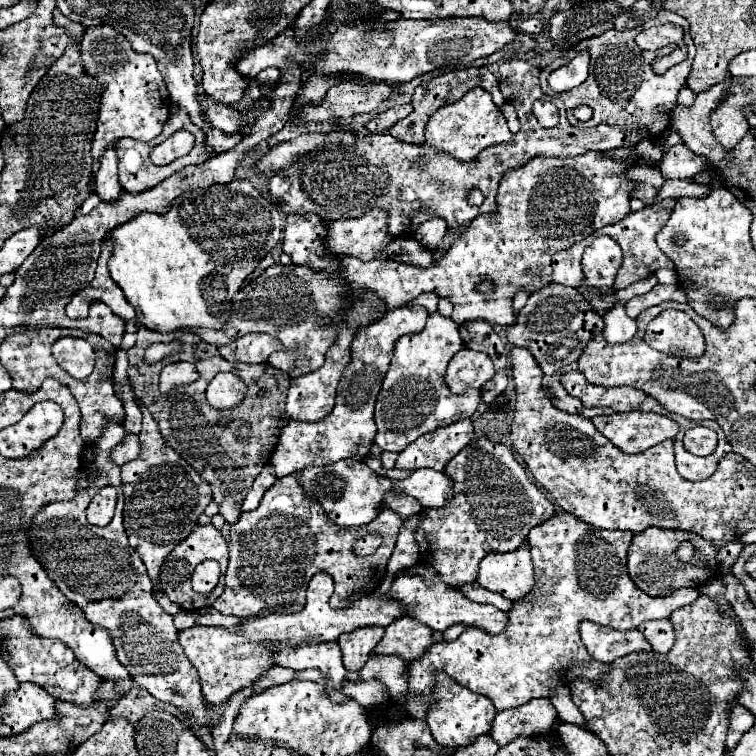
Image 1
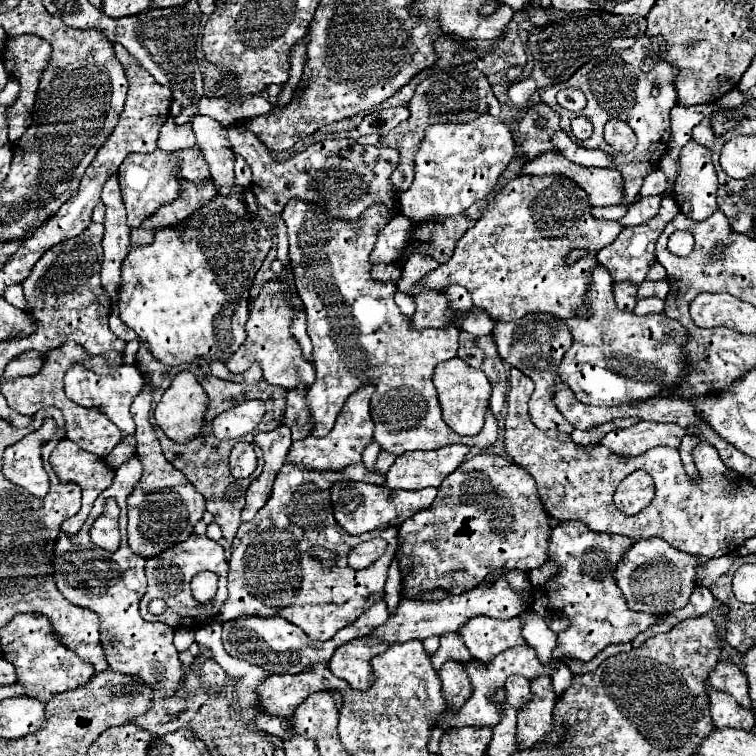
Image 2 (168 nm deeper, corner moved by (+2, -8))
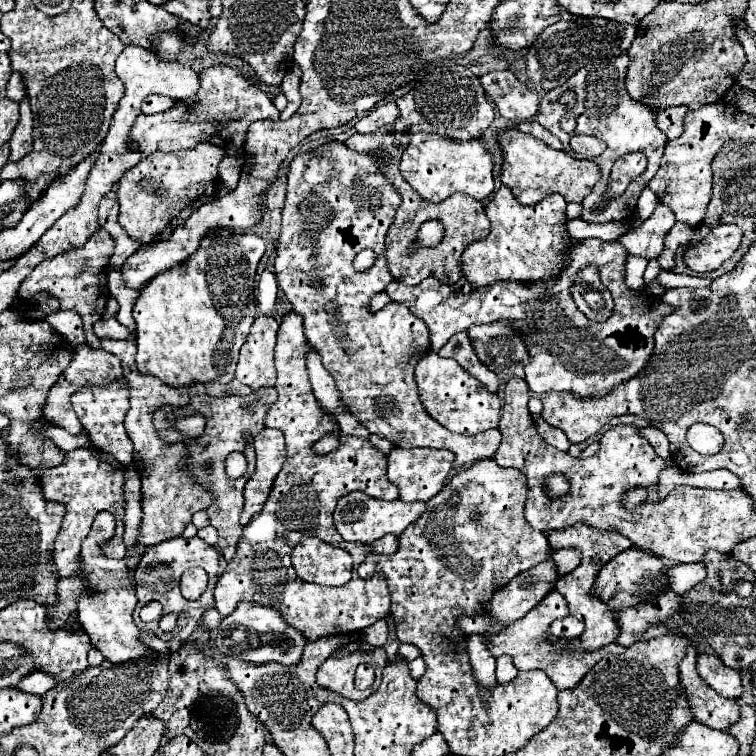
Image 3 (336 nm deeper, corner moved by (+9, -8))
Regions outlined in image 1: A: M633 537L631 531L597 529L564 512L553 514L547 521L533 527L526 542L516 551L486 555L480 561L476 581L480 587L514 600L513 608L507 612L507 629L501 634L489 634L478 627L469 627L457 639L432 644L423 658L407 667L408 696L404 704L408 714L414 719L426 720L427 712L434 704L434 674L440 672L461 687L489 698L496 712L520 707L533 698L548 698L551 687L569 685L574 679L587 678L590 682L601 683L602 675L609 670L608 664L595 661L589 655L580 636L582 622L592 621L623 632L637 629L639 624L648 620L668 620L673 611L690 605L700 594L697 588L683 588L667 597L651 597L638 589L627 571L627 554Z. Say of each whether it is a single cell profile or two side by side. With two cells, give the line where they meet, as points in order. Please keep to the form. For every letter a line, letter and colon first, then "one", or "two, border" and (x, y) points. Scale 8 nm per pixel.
A: two, border (526, 542), (533, 565), (533, 586), (527, 594), (514, 600)

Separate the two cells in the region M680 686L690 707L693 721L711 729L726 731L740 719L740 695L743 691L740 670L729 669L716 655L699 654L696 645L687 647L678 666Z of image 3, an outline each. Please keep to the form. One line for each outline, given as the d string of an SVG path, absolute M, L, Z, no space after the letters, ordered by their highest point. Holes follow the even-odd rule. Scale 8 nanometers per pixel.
M696 645L687 647L678 666L680 686L694 717L693 721L711 729L726 731L740 719L740 701L738 698L719 695L701 679L696 670L698 654Z
M698 654L696 670L701 679L716 693L730 699L740 698L743 691L740 670L729 669L716 655Z

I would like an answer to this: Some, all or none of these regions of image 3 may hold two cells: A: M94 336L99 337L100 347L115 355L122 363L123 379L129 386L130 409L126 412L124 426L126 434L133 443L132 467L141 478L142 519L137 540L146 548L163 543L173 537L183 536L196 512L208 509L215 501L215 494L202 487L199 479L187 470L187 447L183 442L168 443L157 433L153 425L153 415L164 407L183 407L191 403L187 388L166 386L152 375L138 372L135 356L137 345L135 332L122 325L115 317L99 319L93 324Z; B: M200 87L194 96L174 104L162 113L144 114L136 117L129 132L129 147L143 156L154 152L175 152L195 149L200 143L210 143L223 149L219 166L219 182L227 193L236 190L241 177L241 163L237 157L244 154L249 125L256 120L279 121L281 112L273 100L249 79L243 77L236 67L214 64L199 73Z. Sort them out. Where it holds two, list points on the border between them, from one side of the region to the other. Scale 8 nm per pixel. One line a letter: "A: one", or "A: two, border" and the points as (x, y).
A: two, border (100, 339), (105, 336), (133, 341)
B: one

